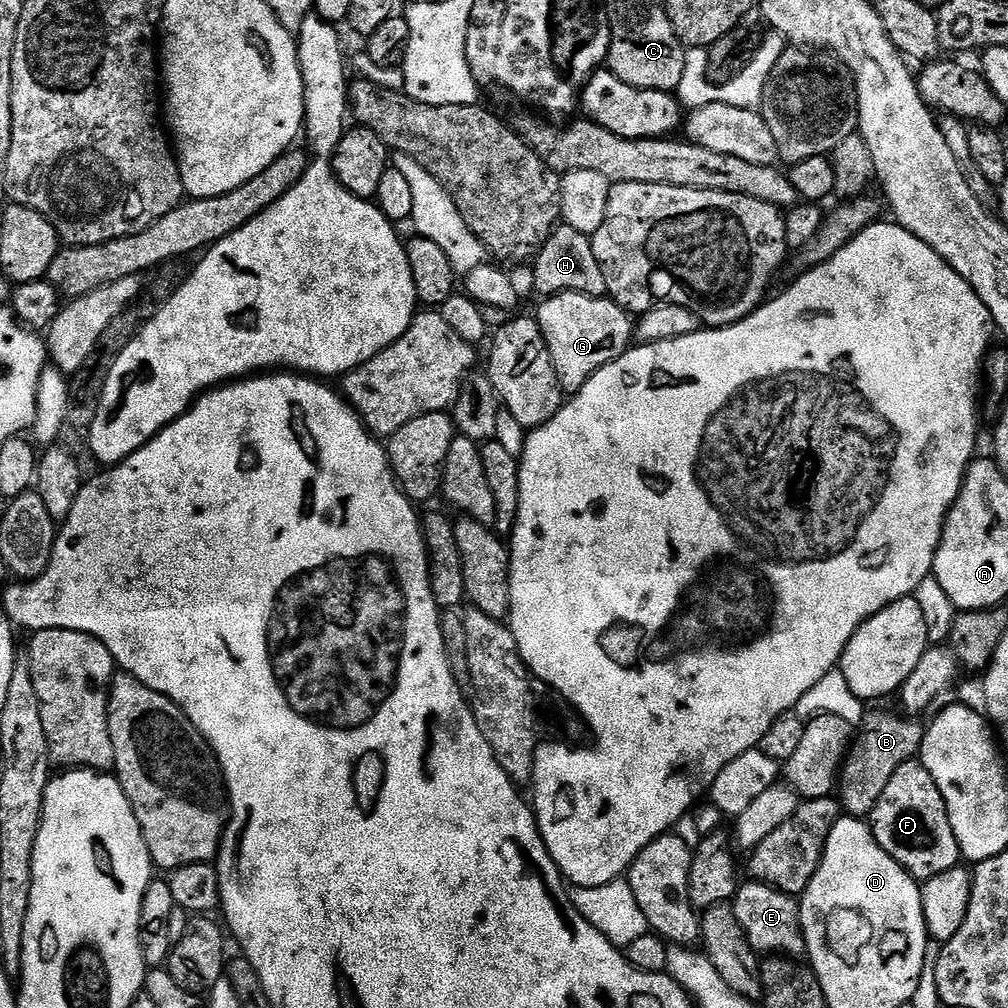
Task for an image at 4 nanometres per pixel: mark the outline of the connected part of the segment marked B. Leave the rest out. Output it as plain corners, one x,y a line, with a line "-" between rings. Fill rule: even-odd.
872,712
865,715
864,722
851,743
849,752
839,772
838,799
841,809
856,819
865,819
872,813
887,783
898,766
915,759
924,741
925,725
911,715
899,716
896,712

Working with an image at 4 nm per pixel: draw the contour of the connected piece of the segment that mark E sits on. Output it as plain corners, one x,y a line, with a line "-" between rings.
741,883
730,906
738,926
746,934
750,946
758,954
779,954
785,958
800,958
805,955
804,931
800,921
800,902
795,896
787,896
769,884

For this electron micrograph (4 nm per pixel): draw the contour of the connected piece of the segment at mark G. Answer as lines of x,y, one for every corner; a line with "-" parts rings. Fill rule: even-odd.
560,292
539,301
540,309
534,312
534,318
540,324
558,382
565,394
575,394
602,366
614,362
623,352
627,352
634,340
634,320
623,308
619,308
611,298
587,296
577,292

